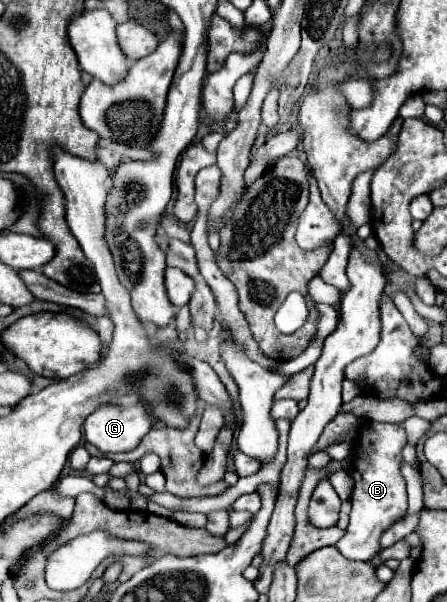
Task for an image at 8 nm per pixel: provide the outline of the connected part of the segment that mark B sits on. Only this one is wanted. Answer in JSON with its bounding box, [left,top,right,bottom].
[335,420,407,560]

